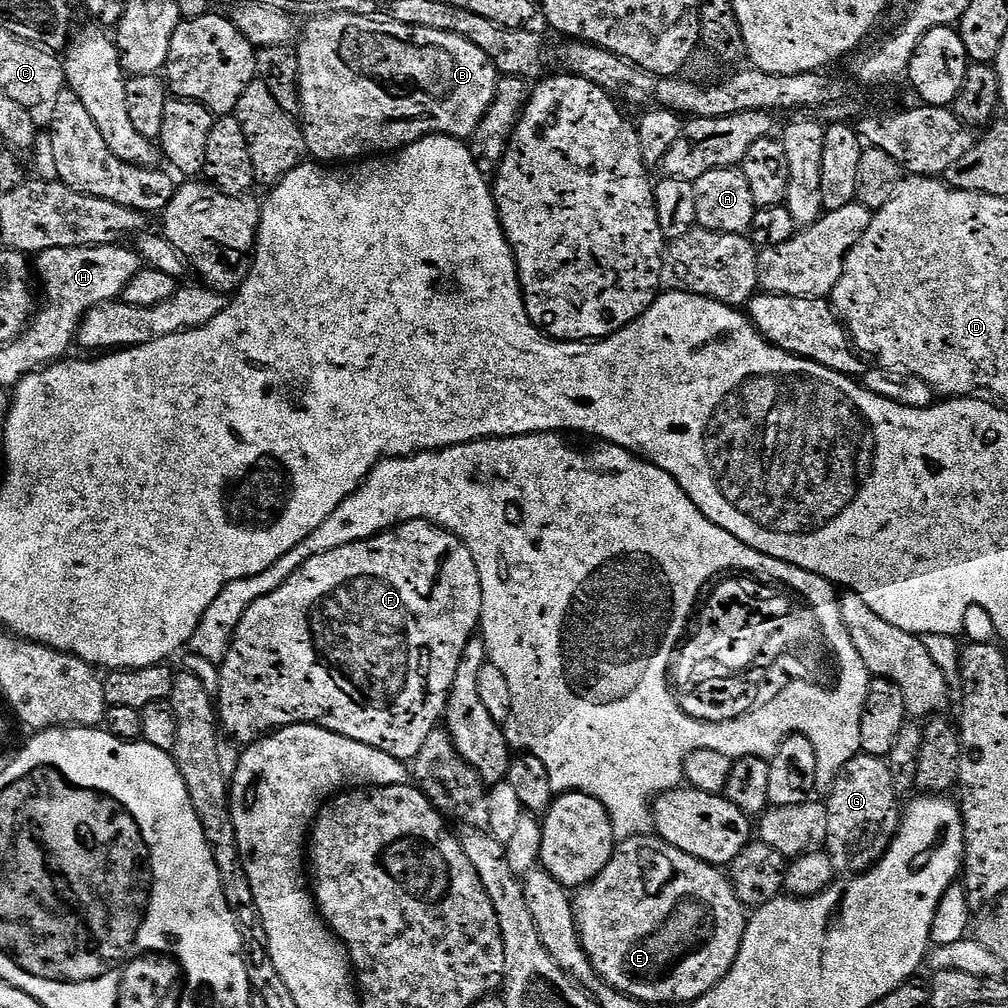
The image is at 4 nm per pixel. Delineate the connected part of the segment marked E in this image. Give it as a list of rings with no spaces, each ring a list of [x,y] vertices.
[[[655,835],[629,836],[621,839],[616,845],[610,862],[602,870],[602,874],[598,874],[589,884],[585,884],[574,896],[576,929],[580,935],[580,945],[586,950],[588,960],[594,966],[596,975],[605,984],[617,988],[620,992],[625,992],[627,996],[632,997],[633,1000],[639,1000],[644,1006],[648,1006],[648,1004],[684,1004],[684,1006],[688,1006],[693,1000],[702,998],[714,986],[718,986],[718,982],[722,982],[722,978],[726,978],[726,974],[734,966],[734,962],[738,958],[738,950],[742,946],[742,938],[746,934],[746,928],[744,928],[746,909],[740,903],[740,899],[736,897],[731,879],[725,873],[723,876],[720,872],[723,871],[717,865],[706,864],[682,850],[670,846],[665,840],[661,840]]]

